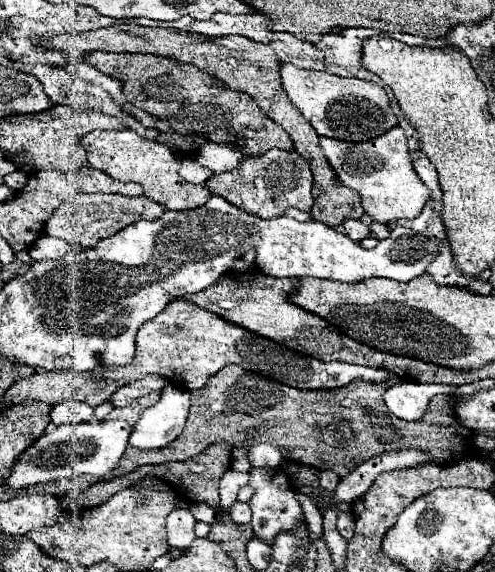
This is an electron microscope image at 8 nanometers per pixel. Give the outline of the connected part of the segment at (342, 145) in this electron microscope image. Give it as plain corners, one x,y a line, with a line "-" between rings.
399,125
385,135
365,143
347,143
321,137
321,147
341,183
361,195
365,213
379,223
419,217
425,203
431,199
429,187
419,179
413,169
407,137

